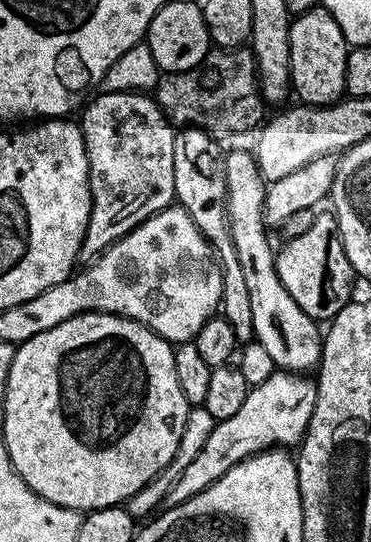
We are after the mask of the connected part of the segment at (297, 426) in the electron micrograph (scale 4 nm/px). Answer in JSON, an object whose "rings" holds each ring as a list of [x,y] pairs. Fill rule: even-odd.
{"rings":[[[276,371],[260,385],[248,388],[245,403],[237,410],[237,415],[224,421],[216,421],[197,457],[173,482],[165,500],[166,504],[172,506],[185,503],[193,495],[217,483],[217,479],[221,479],[225,471],[247,457],[266,453],[276,447],[298,446],[307,433],[313,407],[317,403],[315,381],[309,378],[310,376],[298,373]]]}

